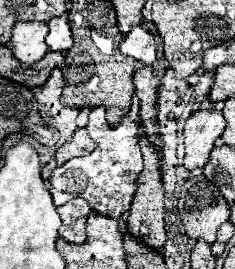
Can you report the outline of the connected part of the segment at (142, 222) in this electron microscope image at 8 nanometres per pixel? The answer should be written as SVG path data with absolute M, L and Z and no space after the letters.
M143 134L143 172L139 176L139 188L135 192L135 200L131 202L131 212L127 218L127 228L131 232L133 238L137 238L139 242L143 242L145 246L153 248L153 250L163 250L167 236L165 236L165 226L163 226L163 184L161 184L161 170L159 170L159 154L153 150L149 138Z

